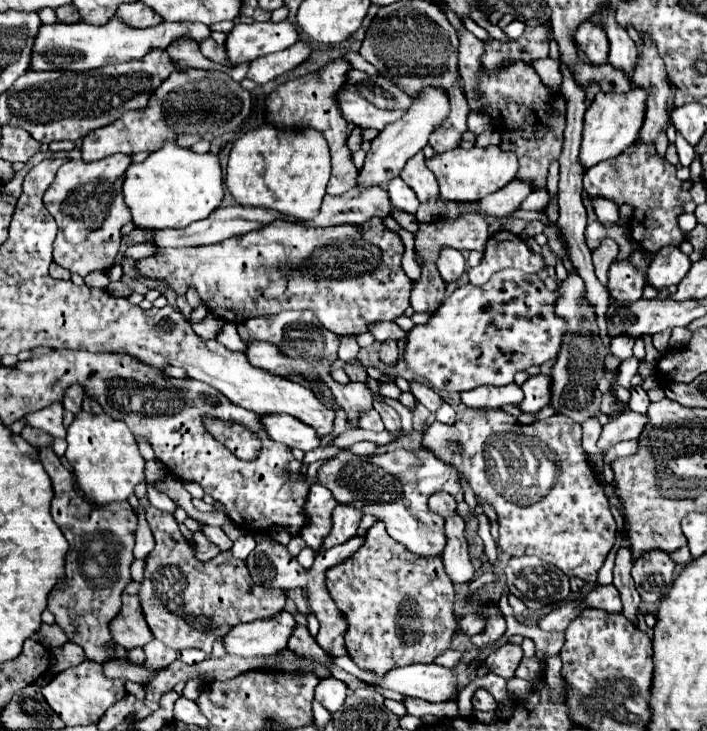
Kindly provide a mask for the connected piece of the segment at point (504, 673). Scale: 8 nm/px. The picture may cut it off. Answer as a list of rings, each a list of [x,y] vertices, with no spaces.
[[[505,643],[505,645],[497,647],[485,661],[477,661],[477,659],[471,661],[467,665],[467,675],[471,677],[475,673],[475,669],[477,669],[477,665],[485,665],[491,673],[495,673],[495,675],[499,675],[503,679],[511,679],[517,665],[519,665],[519,661],[521,661],[521,657],[523,657],[523,651],[521,651],[519,645]]]

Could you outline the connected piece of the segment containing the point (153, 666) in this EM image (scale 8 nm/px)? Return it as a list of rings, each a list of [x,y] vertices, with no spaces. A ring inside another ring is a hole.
[[[153,639],[153,641],[149,641],[145,647],[143,647],[143,651],[145,651],[145,671],[149,671],[149,673],[157,673],[159,669],[163,669],[163,667],[167,667],[169,663],[173,663],[175,659],[177,659],[177,653],[173,651],[173,649],[169,649],[167,645],[163,645],[163,643],[159,643],[157,639]]]

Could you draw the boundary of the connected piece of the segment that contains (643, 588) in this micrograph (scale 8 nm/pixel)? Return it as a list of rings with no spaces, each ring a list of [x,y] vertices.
[[[649,551],[633,563],[633,581],[645,603],[659,603],[673,585],[675,563],[665,551]]]

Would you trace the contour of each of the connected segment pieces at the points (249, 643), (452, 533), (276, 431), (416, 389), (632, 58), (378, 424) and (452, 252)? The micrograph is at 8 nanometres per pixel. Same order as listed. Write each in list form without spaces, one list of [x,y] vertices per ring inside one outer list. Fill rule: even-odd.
[[[281,611],[269,619],[255,623],[239,623],[221,639],[227,655],[237,657],[269,657],[287,645],[287,639],[295,627],[291,613]]]
[[[463,517],[445,519],[447,531],[447,547],[443,551],[443,565],[453,583],[465,583],[473,579],[473,565],[467,551],[465,539],[465,521]]]
[[[263,415],[261,425],[273,441],[279,441],[287,447],[311,451],[321,445],[321,439],[315,435],[315,429],[291,415]]]
[[[411,381],[411,393],[415,395],[415,399],[419,401],[419,403],[423,403],[429,411],[437,411],[439,407],[441,407],[441,403],[443,403],[443,399],[431,389],[431,387],[427,387],[427,385],[421,385],[421,383],[417,383],[417,381]]]
[[[607,11],[605,13],[605,33],[609,37],[609,63],[615,69],[621,69],[625,75],[633,75],[635,71],[635,63],[637,63],[637,47],[631,41],[631,37],[627,35],[627,31],[623,27],[619,27],[613,19],[613,13]]]
[[[371,409],[371,411],[361,413],[361,417],[359,417],[359,427],[361,427],[361,429],[371,429],[371,431],[383,431],[383,421],[381,421],[379,413],[377,413],[375,409]]]
[[[445,247],[441,251],[441,255],[439,255],[437,267],[439,267],[439,273],[441,273],[443,281],[449,285],[451,281],[457,281],[463,275],[463,271],[465,271],[465,259],[463,259],[461,251]]]

